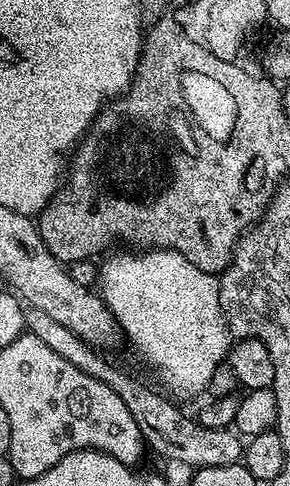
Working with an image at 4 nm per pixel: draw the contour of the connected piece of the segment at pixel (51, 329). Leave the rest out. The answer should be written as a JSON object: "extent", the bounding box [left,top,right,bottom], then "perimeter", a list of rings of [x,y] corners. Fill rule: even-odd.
{"extent":[24,308,243,468],"perimeter":[[[34,308],[27,309],[24,316],[24,324],[27,333],[30,333],[44,344],[49,345],[58,356],[64,360],[69,360],[70,364],[88,376],[93,376],[96,380],[102,381],[108,388],[113,388],[114,392],[121,397],[126,404],[130,414],[134,416],[135,423],[139,430],[143,432],[145,443],[162,457],[192,466],[191,468],[204,467],[224,467],[237,465],[243,457],[243,439],[236,434],[233,429],[212,428],[204,426],[188,415],[184,414],[176,405],[173,399],[168,400],[164,395],[130,375],[122,372],[118,367],[102,358],[101,354],[94,346],[81,340],[74,332],[71,332],[64,324],[59,324],[58,320],[51,319],[46,312]]]}

